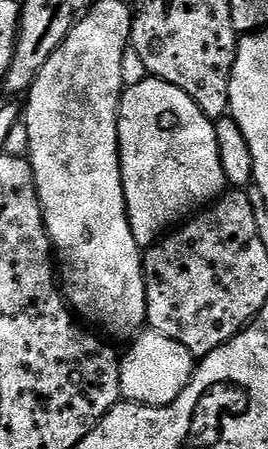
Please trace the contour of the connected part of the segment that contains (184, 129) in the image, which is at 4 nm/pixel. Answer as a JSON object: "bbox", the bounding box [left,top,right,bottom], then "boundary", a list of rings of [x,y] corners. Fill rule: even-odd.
{"bbox":[118,77,228,249],"boundary":[[[147,77],[139,83],[129,84],[123,90],[118,106],[118,160],[122,162],[126,216],[132,237],[136,237],[142,249],[154,246],[191,213],[197,213],[215,202],[228,187],[220,165],[214,123],[202,112],[200,105],[184,93],[184,89],[176,89],[176,85],[168,85],[168,81],[163,79]]]}

